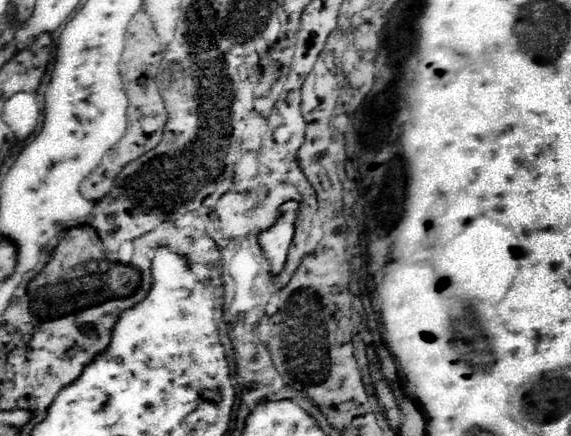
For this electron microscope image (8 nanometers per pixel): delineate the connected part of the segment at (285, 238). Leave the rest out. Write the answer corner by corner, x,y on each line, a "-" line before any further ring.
287,202
281,206
281,216
275,222
275,226
271,226
269,230
259,234
259,244
265,252
267,262
271,264
273,274
283,270
285,258
287,258
287,250
293,238
293,228
295,228
295,218
297,218
297,202

